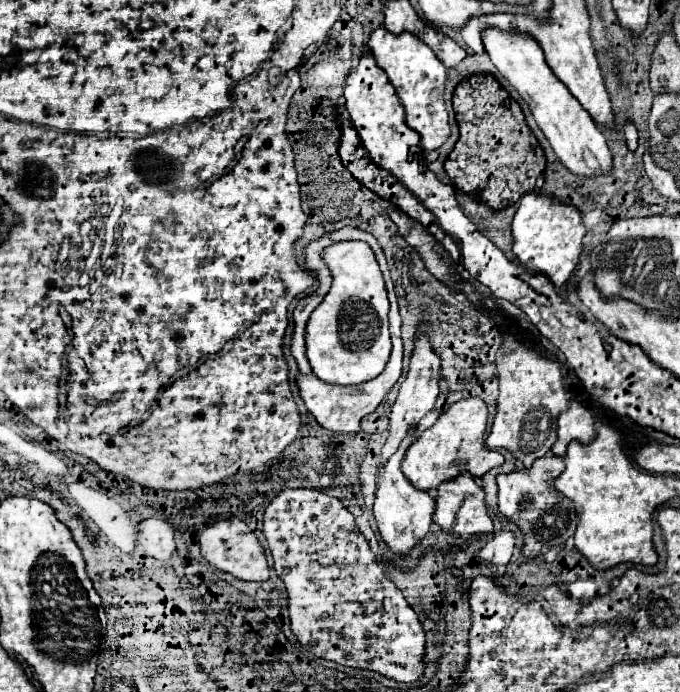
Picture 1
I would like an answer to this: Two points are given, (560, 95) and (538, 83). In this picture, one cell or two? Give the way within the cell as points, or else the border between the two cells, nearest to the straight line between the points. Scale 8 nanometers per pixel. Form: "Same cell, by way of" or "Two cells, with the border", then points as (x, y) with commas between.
Same cell, by way of (549, 89)

